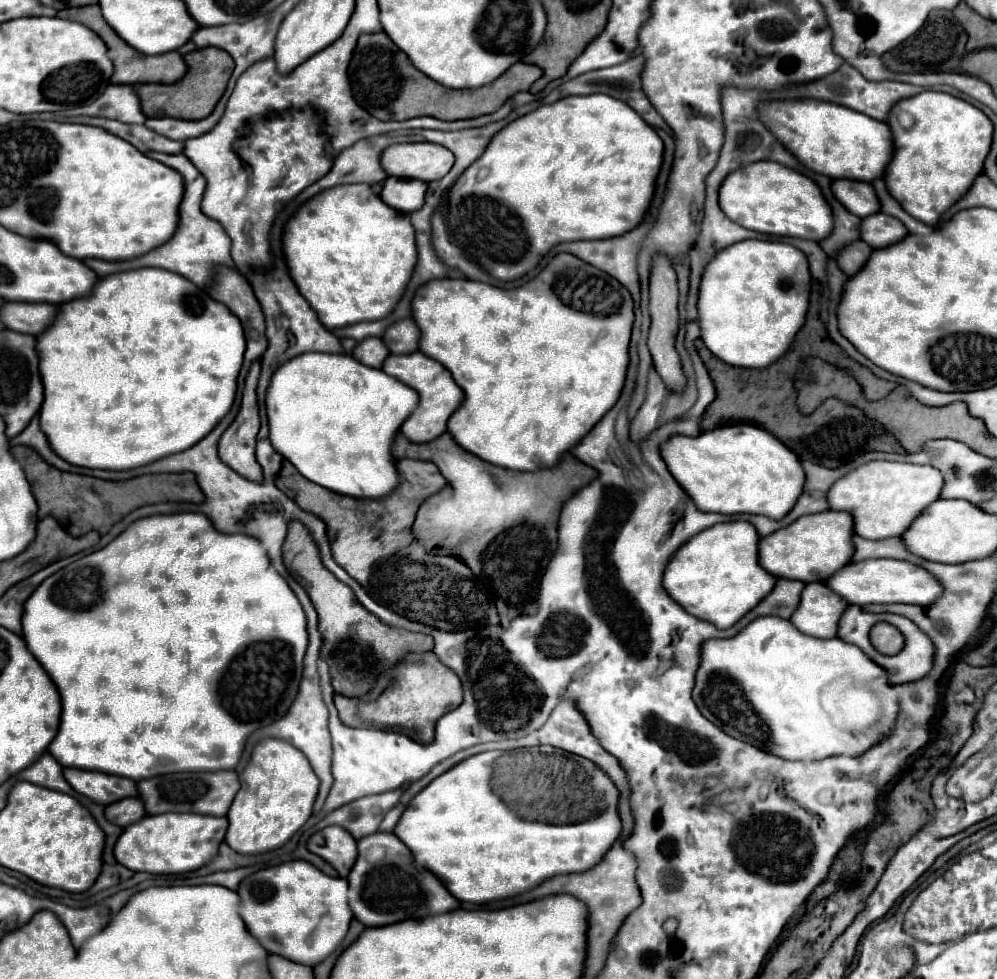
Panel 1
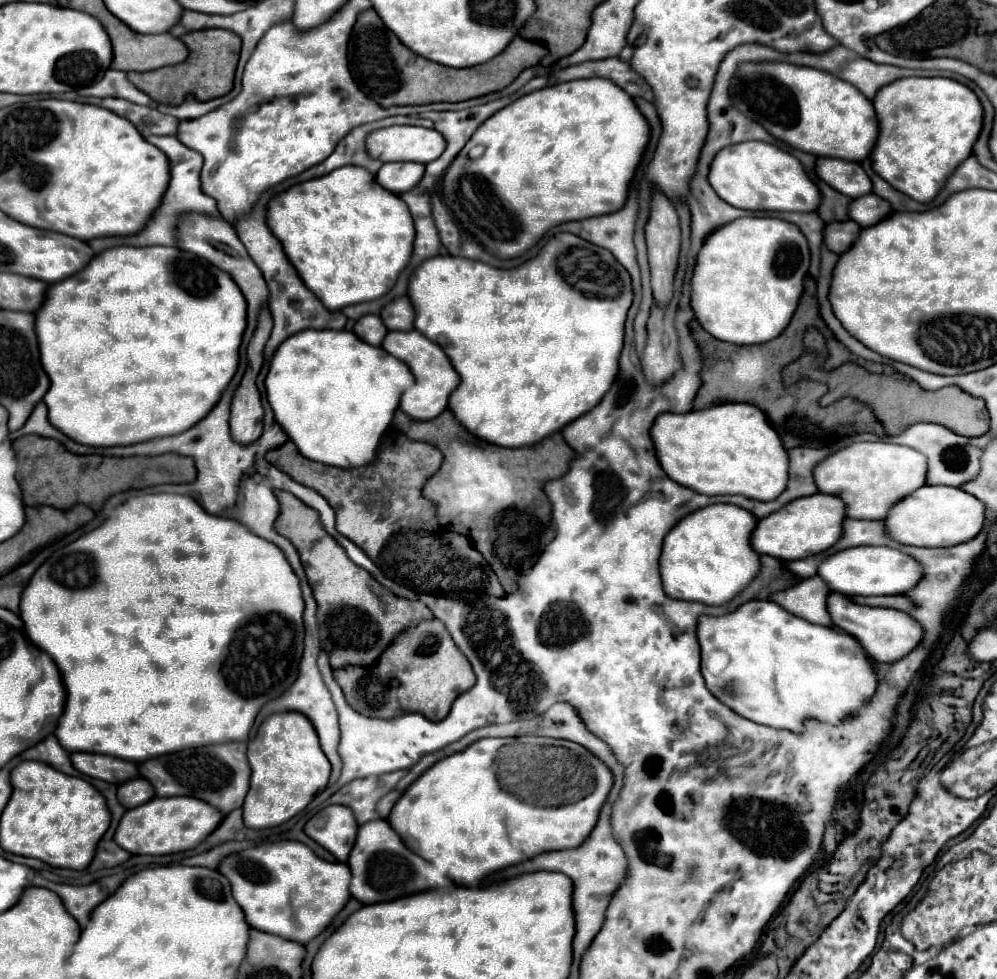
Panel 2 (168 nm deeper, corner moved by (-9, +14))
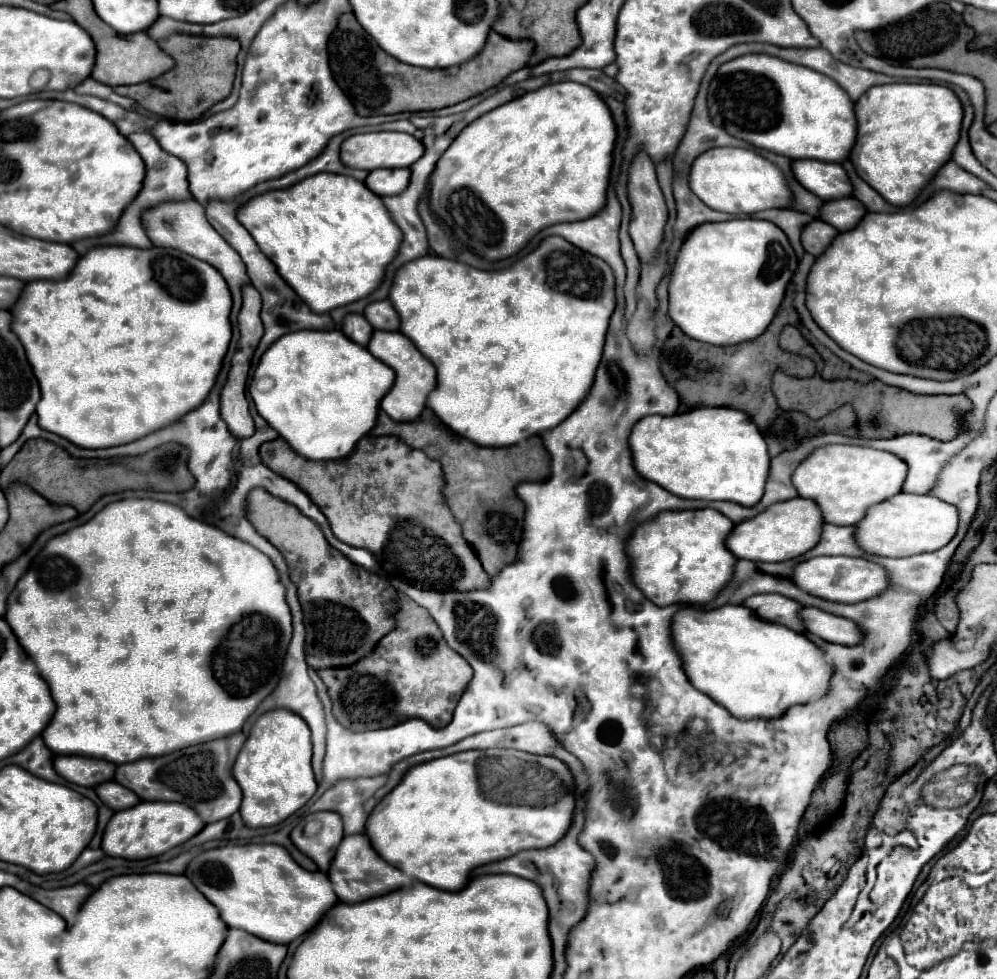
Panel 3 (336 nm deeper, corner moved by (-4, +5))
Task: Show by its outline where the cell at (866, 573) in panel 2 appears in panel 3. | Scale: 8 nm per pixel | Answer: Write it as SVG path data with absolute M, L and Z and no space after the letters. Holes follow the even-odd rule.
M814 557L808 561L802 561L794 567L792 581L808 591L810 595L838 601L838 603L858 603L858 601L868 601L882 591L886 591L888 583L888 573L882 565L862 559L862 557Z

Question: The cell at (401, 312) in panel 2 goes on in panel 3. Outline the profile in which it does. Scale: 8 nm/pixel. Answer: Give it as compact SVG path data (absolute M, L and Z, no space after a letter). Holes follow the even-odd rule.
M374 301L364 309L364 317L378 331L400 331L400 317L390 301Z

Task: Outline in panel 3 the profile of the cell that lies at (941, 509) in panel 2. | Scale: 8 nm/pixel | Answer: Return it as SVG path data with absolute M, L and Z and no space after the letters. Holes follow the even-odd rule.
M900 493L882 505L874 505L874 509L866 513L866 521L856 527L858 543L862 543L864 551L882 557L912 557L918 553L938 551L948 545L954 539L958 525L960 515L954 505L940 501L934 495Z

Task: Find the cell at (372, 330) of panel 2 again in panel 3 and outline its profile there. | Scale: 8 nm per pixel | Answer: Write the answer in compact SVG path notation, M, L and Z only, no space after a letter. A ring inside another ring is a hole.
M348 315L344 319L344 325L342 325L342 331L348 339L352 339L354 343L358 345L368 345L370 343L370 337L374 333L372 325L366 321L364 315Z

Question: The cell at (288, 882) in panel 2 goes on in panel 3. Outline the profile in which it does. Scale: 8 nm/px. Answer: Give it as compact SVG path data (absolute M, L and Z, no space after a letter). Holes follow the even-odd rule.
M228 845L204 851L198 855L186 871L186 877L198 885L198 889L206 895L206 899L216 905L220 911L220 917L226 921L228 927L248 931L264 941L278 943L278 945L290 945L294 939L302 937L310 929L314 929L320 919L326 915L328 909L332 909L338 903L338 897L334 895L330 877L322 871L306 871L300 867L286 847L282 845Z

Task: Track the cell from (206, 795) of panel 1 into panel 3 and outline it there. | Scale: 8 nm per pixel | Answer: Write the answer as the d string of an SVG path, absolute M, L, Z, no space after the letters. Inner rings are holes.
M234 733L234 737L224 737L222 743L210 743L210 745L194 745L190 749L182 749L178 753L170 753L170 757L154 757L150 761L134 761L130 765L118 765L114 781L122 783L124 787L132 789L142 801L178 801L190 805L206 823L214 823L220 819L228 819L240 809L242 801L242 789L238 781L232 775L234 761L244 745L246 737L242 733Z

